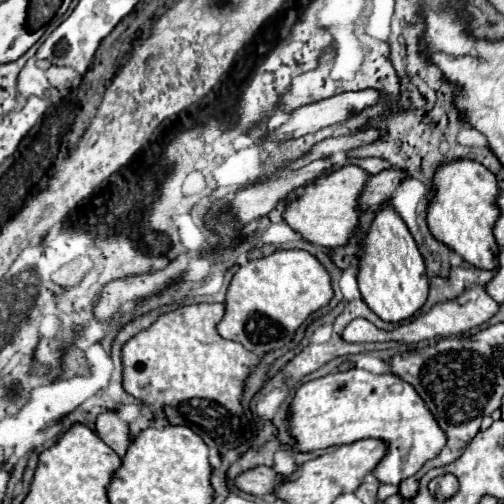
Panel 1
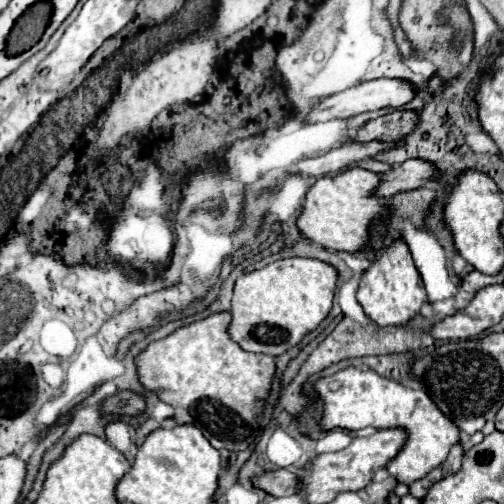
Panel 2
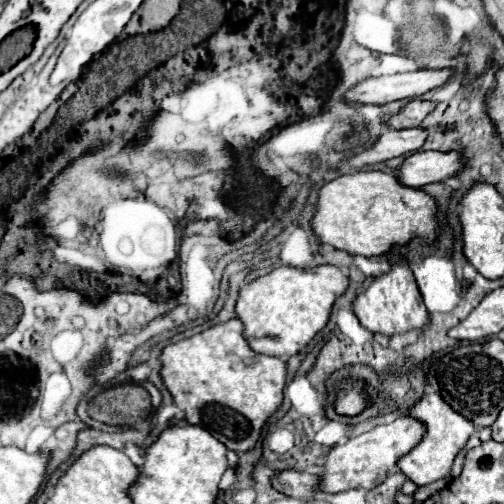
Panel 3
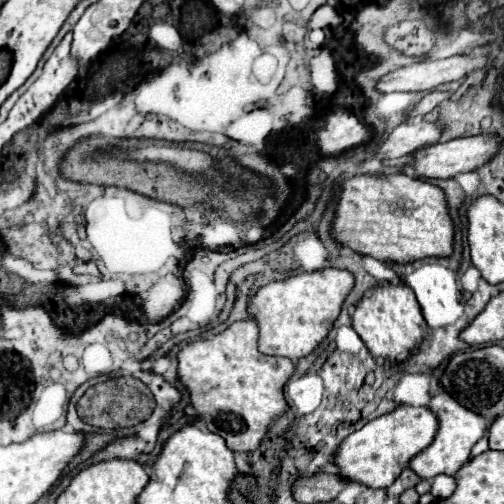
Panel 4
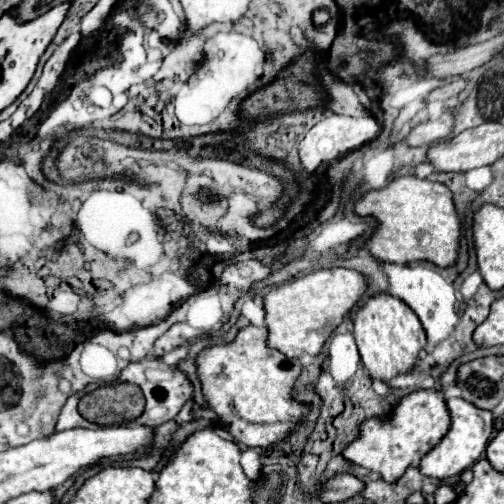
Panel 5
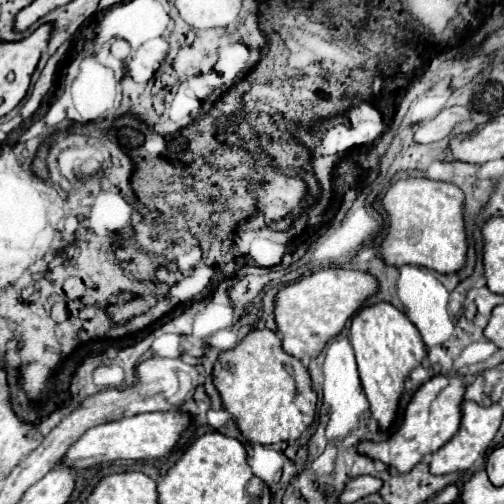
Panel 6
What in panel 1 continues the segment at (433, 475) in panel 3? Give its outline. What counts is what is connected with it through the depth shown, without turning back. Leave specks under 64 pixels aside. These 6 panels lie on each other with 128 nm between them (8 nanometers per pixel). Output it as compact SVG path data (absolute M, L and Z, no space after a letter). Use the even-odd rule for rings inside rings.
M350 368L310 380L296 390L290 412L290 432L300 452L318 452L332 444L350 444L362 438L384 440L388 454L374 468L374 476L388 484L400 484L414 476L446 446L446 434L424 400L408 382L394 374L372 374Z

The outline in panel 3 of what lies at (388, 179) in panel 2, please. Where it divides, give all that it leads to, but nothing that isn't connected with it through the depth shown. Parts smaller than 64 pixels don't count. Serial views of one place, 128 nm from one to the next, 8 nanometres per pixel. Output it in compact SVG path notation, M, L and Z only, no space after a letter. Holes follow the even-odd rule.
M414 152L410 154L400 168L400 182L404 186L422 188L432 182L442 182L450 176L456 176L464 168L464 156L460 152Z

